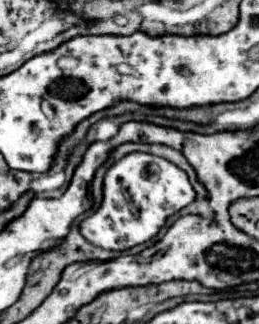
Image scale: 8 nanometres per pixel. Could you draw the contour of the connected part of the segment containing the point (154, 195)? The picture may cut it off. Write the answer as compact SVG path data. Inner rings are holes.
M128 153L116 161L104 175L104 199L98 211L80 223L80 233L96 247L126 251L152 239L166 217L194 201L196 193L182 169L168 159L150 153Z

